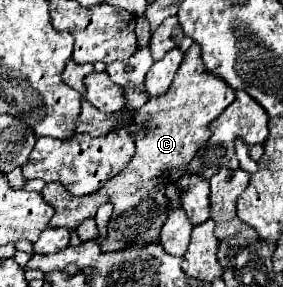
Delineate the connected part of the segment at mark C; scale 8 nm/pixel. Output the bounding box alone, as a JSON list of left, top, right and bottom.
[42,44,234,252]

